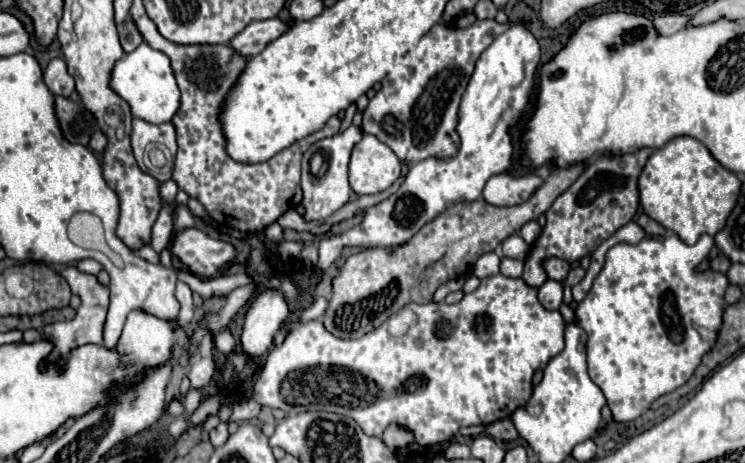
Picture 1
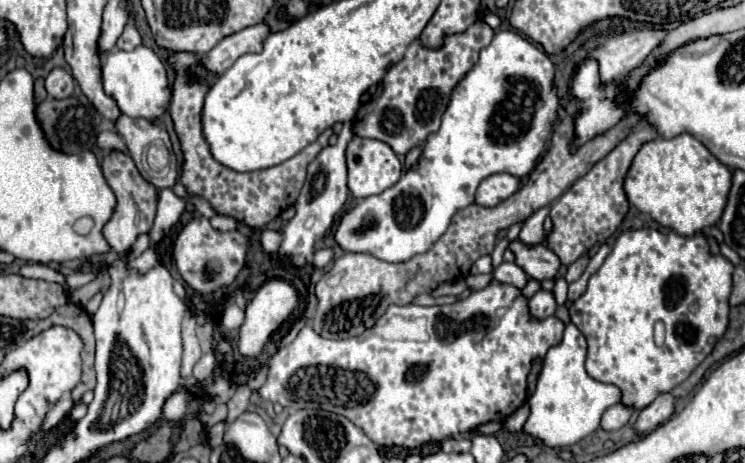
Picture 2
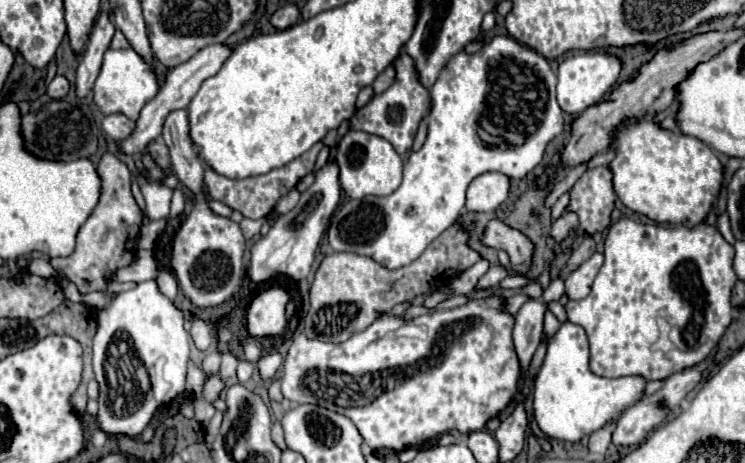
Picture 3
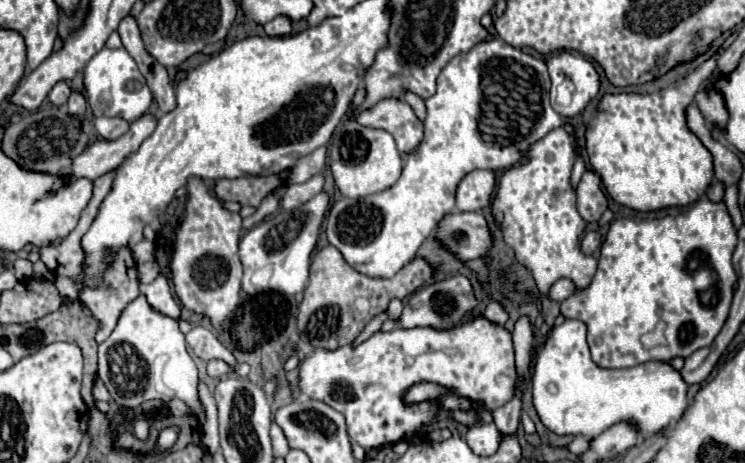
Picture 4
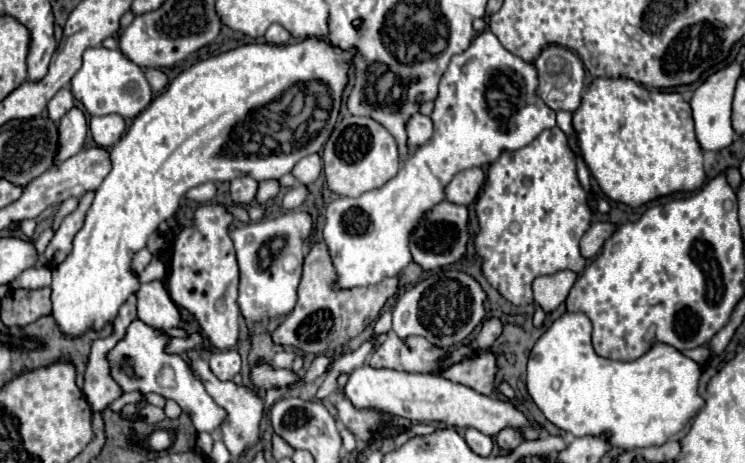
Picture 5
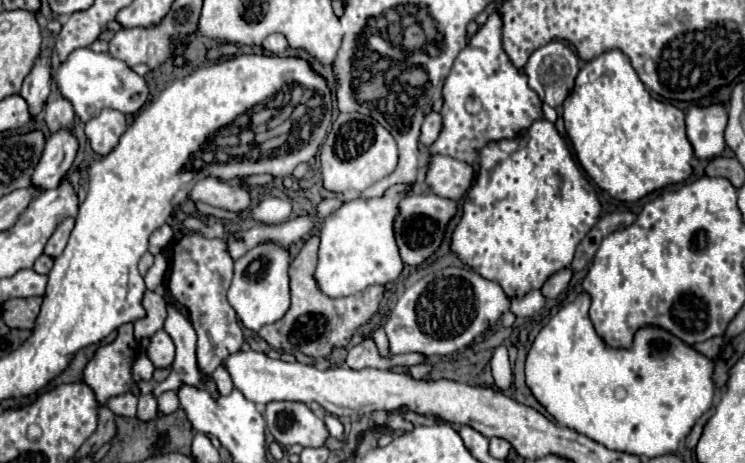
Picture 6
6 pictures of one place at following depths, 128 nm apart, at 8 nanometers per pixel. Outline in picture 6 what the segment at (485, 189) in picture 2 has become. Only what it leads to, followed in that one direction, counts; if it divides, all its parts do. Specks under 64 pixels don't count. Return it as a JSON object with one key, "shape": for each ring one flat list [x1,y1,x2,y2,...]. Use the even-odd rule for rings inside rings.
{"shape":[[430,156,430,168,426,182,434,194,450,200,460,200,472,186,476,174,474,168,466,162,454,160,450,156]]}

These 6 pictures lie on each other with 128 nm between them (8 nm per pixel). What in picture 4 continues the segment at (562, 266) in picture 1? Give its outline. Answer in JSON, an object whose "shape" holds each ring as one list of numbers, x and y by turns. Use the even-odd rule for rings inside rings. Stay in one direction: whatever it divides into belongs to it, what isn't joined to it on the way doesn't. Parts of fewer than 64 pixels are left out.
{"shape":[[452,212,444,216,436,236,462,260,478,258,494,244,490,226,478,212]]}

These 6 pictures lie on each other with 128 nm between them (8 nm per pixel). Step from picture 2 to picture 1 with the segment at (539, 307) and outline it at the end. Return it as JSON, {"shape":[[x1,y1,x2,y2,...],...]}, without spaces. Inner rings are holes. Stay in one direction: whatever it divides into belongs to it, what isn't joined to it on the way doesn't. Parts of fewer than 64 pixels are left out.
{"shape":[[546,280,538,288,538,300,548,310,558,310,562,304,562,284,556,280]]}

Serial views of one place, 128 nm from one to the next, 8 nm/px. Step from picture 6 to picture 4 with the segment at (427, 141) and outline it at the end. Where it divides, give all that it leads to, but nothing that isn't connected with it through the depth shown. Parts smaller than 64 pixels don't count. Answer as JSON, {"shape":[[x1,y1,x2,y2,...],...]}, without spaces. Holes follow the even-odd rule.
{"shape":[[380,100,372,108,356,116,358,124,366,128,380,128,394,136,396,146,402,154,412,152,424,138,424,126,412,114,412,108,404,100]]}

